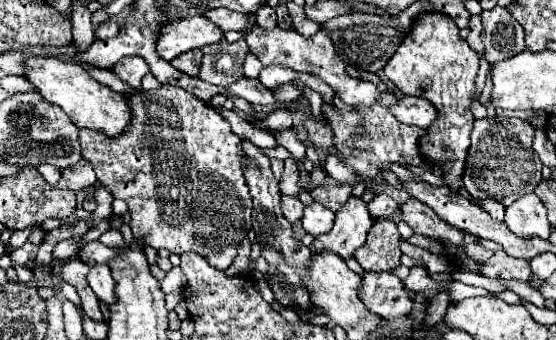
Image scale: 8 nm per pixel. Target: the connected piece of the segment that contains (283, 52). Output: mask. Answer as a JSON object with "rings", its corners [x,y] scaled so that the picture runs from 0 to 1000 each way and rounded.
{"rings":[[[459,79],[451,97],[444,97],[441,109],[444,132],[448,132],[448,150],[480,197],[480,191],[505,191],[505,197],[523,197],[527,209],[538,209],[538,215],[559,215],[574,232],[581,232],[588,250],[599,256],[599,268],[610,279],[610,291],[624,309],[635,309],[635,303],[649,303],[649,309],[674,309],[678,303],[678,285],[682,285],[682,262],[664,244],[664,238],[653,238],[653,232],[638,232],[638,226],[628,226],[621,215],[621,191],[617,179],[610,174],[603,138],[599,138],[599,121],[592,109],[592,97],[577,79],[567,103],[559,109],[545,109],[538,103],[531,85],[505,85],[505,79],[495,79],[495,85],[473,85],[473,79]]]}

